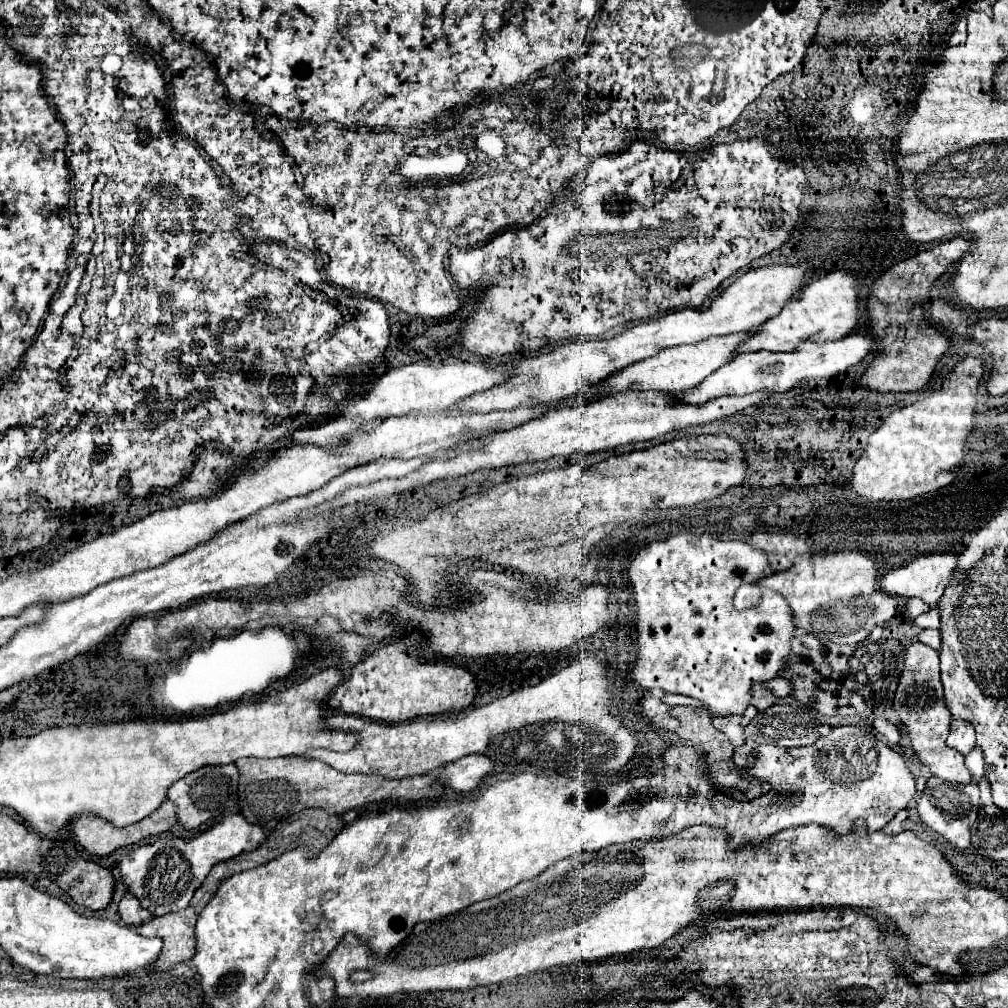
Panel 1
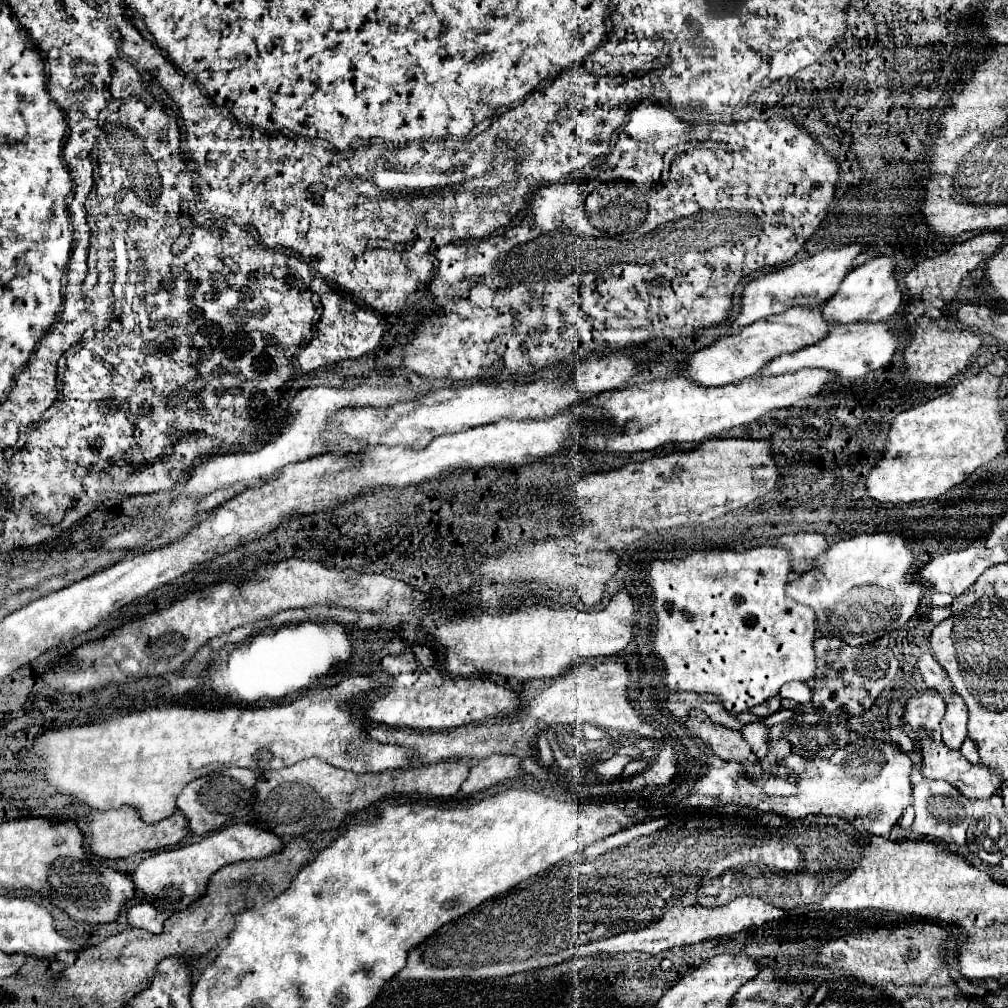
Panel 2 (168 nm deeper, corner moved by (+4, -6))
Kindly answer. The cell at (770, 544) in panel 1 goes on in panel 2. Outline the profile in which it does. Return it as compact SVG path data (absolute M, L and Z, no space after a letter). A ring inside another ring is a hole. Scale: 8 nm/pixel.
M810 532L778 536L776 544L790 550L792 568L798 574L808 568L808 564L814 560L814 556L820 556L822 552L828 550L828 542L820 534L810 534Z

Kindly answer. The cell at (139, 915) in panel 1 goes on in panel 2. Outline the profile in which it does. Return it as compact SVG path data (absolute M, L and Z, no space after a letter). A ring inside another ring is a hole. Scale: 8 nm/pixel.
M142 902L128 908L128 924L132 928L142 928L148 932L162 932L162 924L168 918L166 912L158 912L152 904Z

